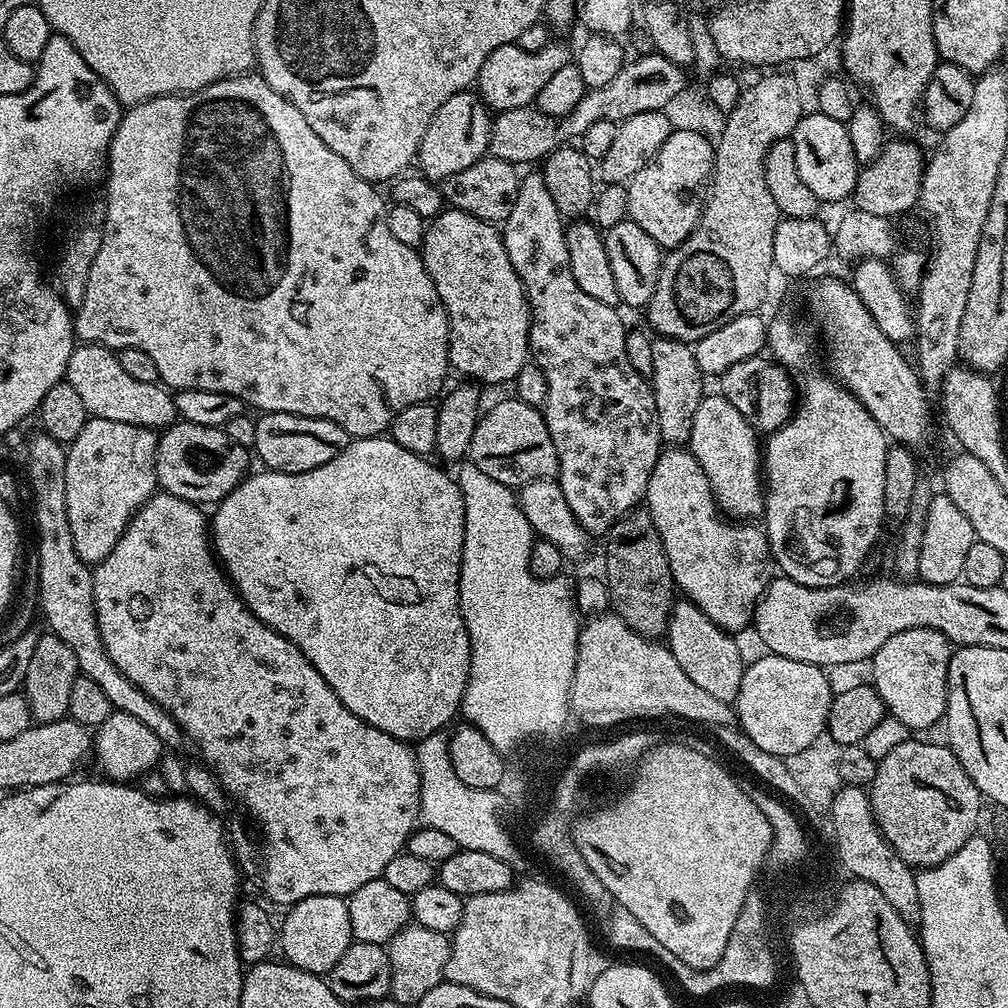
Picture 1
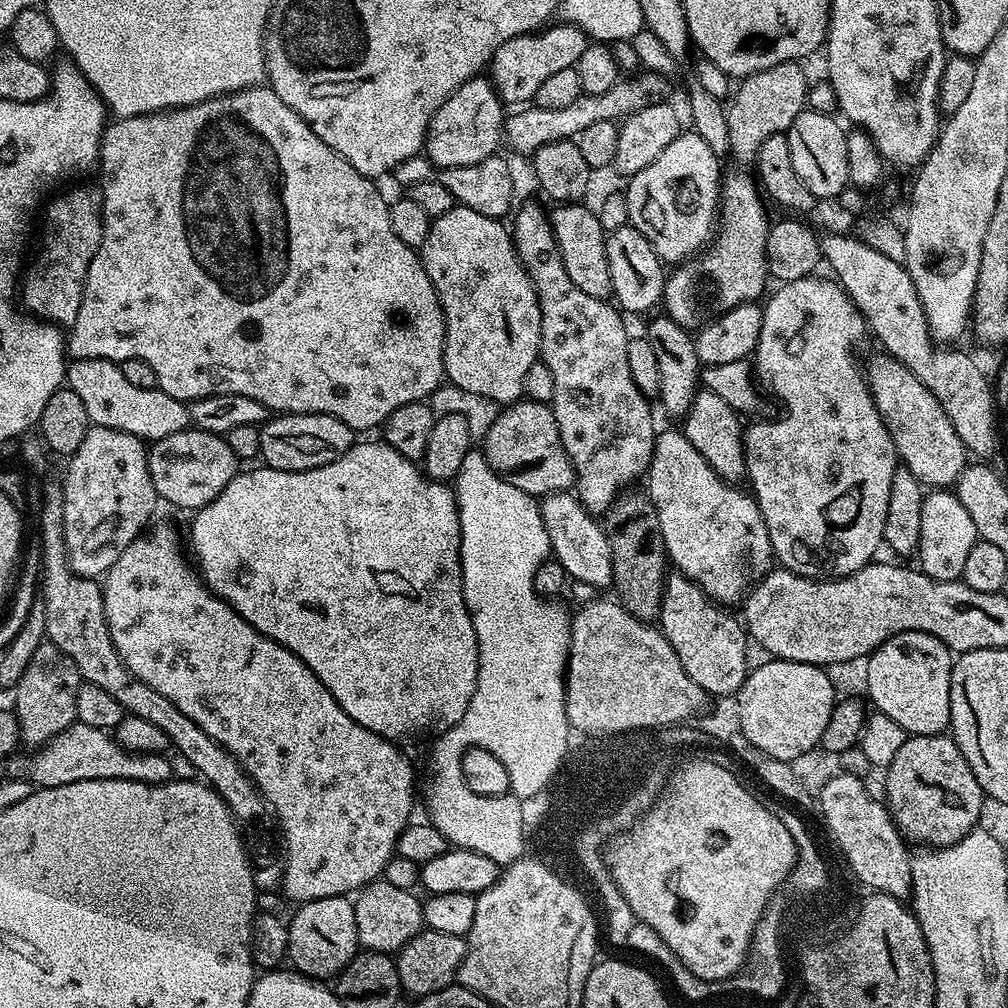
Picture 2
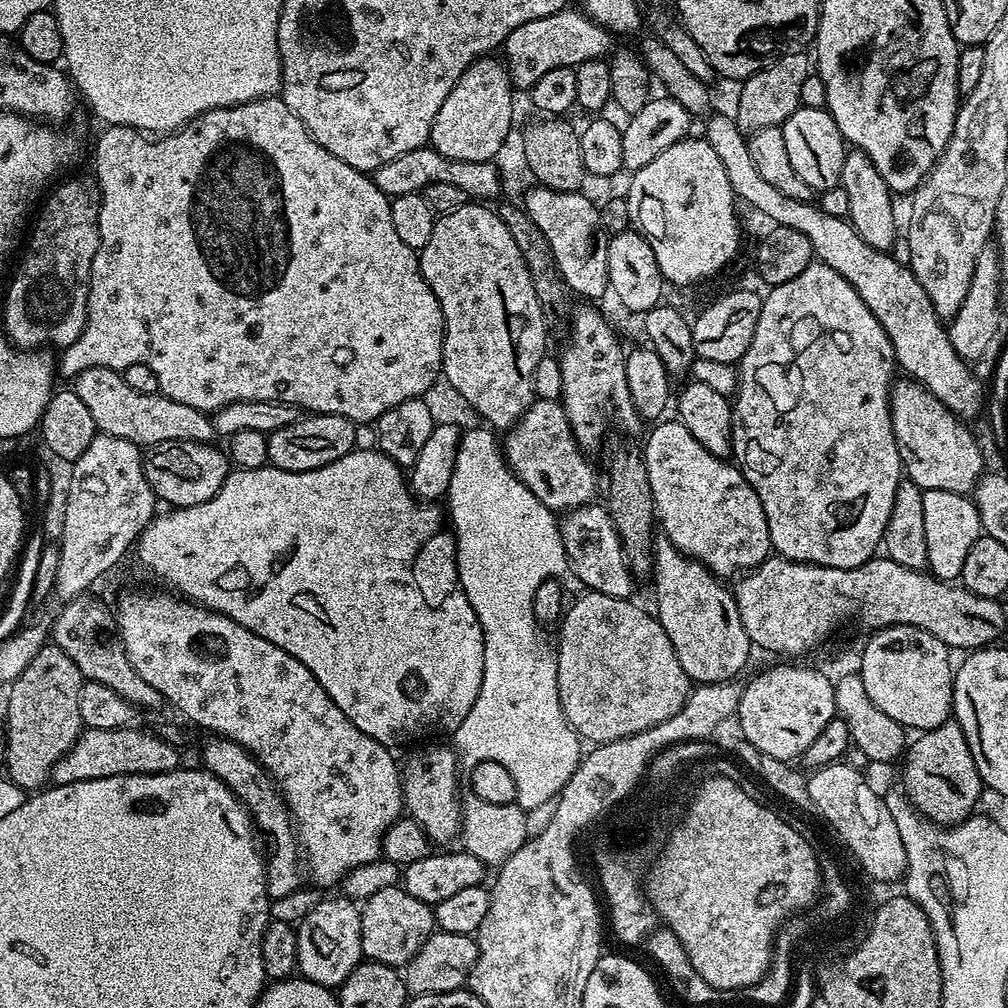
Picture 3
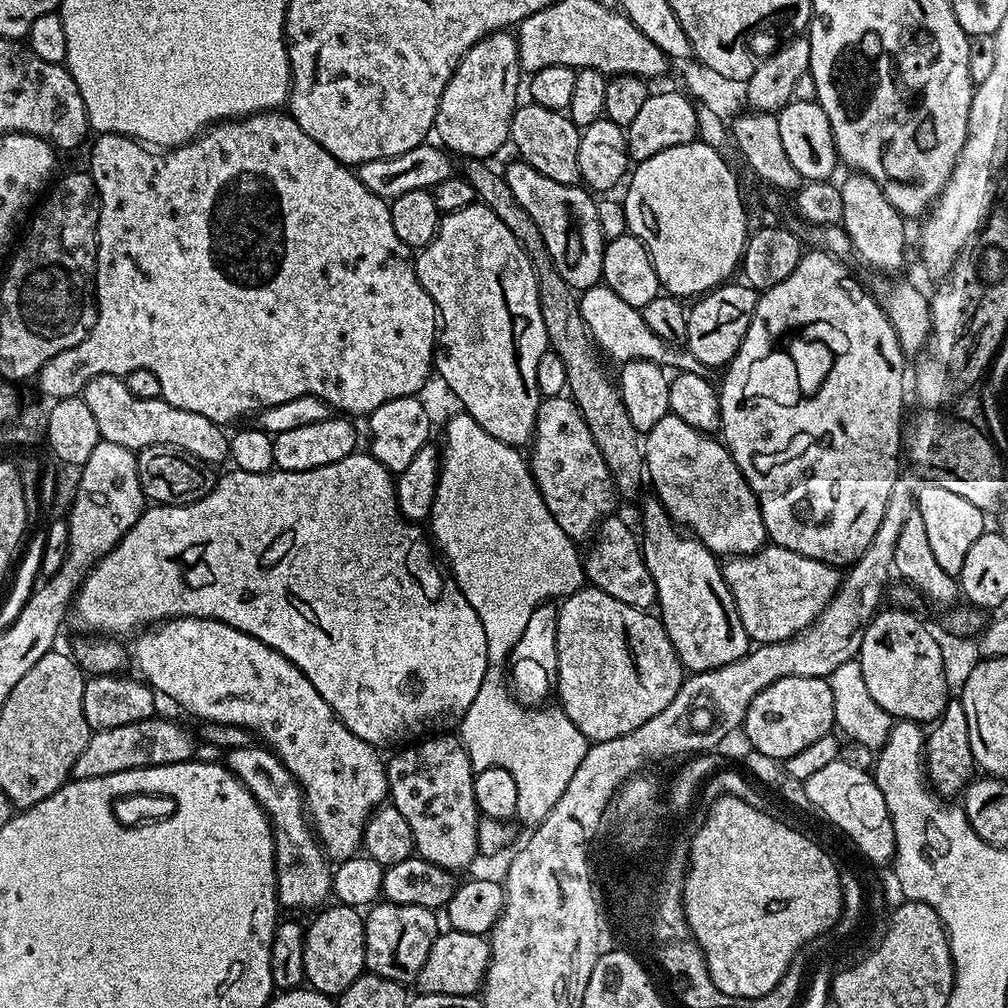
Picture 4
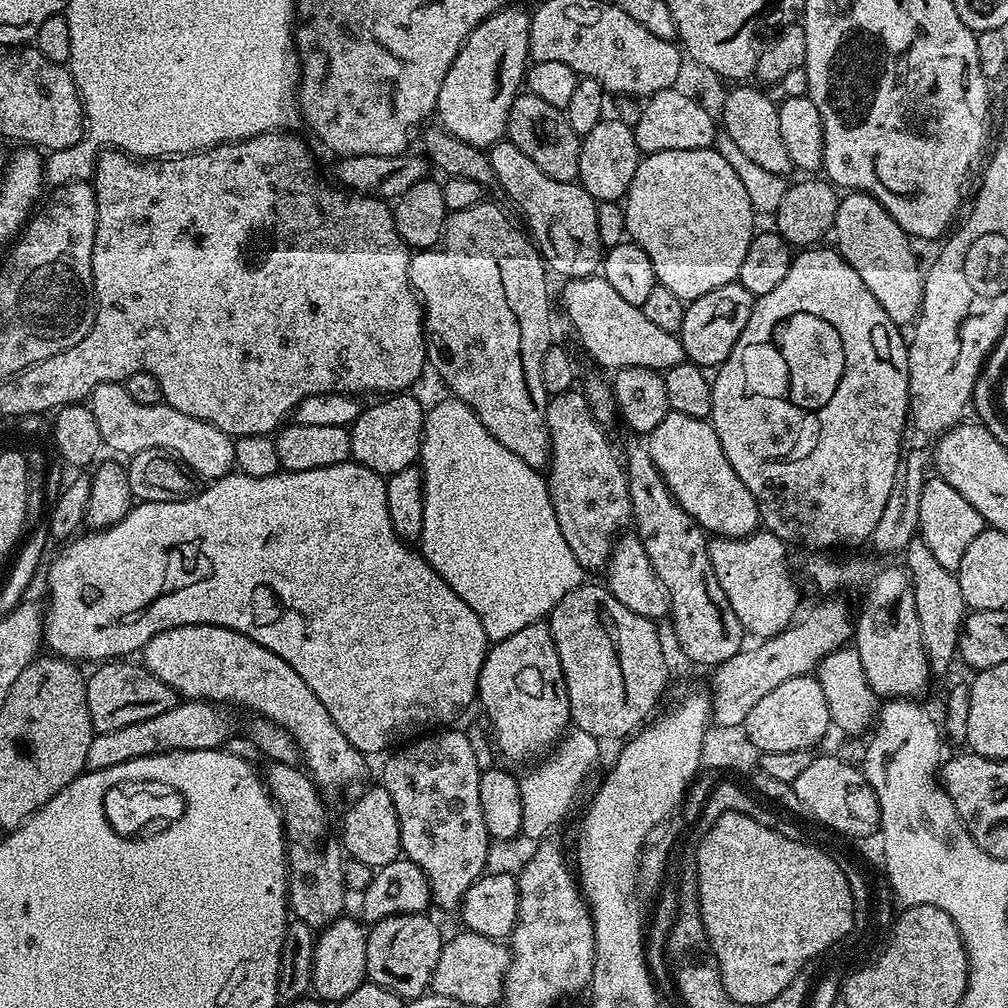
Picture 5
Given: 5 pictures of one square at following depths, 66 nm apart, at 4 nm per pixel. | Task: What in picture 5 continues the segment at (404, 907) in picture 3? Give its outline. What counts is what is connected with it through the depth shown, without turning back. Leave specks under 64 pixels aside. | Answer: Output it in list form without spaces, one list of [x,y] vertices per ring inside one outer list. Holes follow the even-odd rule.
[[[424,912],[414,914],[398,914],[390,918],[382,918],[377,924],[367,929],[368,941],[366,942],[366,970],[367,979],[373,984],[382,986],[394,994],[398,994],[401,1000],[407,1002],[417,1000],[419,996],[429,991],[434,966],[438,966],[438,954],[442,954],[445,937],[440,936],[440,928]]]

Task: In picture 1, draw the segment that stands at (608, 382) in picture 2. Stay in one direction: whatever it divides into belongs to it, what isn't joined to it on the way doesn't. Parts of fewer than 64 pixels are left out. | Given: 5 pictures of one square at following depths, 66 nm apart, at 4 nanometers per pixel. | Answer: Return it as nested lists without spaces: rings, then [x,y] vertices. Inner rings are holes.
[[[539,171],[532,172],[529,176],[525,175],[520,182],[514,210],[510,210],[510,214],[502,225],[502,235],[506,254],[510,258],[510,266],[514,266],[524,287],[524,292],[528,296],[528,306],[532,314],[528,331],[528,350],[531,363],[537,364],[546,374],[546,402],[542,411],[546,426],[550,430],[550,438],[554,438],[554,450],[558,450],[558,462],[560,463],[558,482],[562,486],[562,495],[566,497],[566,506],[570,506],[574,518],[578,518],[578,522],[587,530],[589,537],[596,538],[596,536],[603,537],[607,534],[623,516],[628,515],[639,505],[636,503],[641,503],[644,500],[644,491],[648,488],[650,474],[662,451],[662,441],[658,430],[658,410],[654,402],[651,383],[645,376],[638,374],[638,370],[634,370],[634,366],[630,366],[630,358],[626,358],[626,338],[624,337],[626,325],[620,321],[620,316],[616,313],[617,309],[613,305],[598,302],[598,298],[590,298],[590,294],[584,293],[582,286],[578,286],[578,282],[574,282],[574,274],[570,270],[570,250],[566,250],[564,241],[565,227],[565,217],[560,215],[558,206],[554,206],[554,198],[550,198],[550,190],[546,190],[543,175]]]

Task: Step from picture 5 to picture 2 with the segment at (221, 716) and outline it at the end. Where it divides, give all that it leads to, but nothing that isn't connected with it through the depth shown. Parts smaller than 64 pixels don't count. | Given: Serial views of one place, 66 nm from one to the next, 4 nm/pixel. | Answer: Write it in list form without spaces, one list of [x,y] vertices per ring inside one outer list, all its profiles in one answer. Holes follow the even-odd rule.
[[[82,723],[71,724],[62,734],[43,745],[33,756],[24,760],[24,776],[29,785],[36,788],[53,788],[54,786],[70,786],[70,782],[82,782],[83,780],[137,780],[143,784],[164,784],[173,779],[172,767],[168,756],[158,753],[132,752],[119,743],[115,735],[109,734],[103,728],[86,726]]]

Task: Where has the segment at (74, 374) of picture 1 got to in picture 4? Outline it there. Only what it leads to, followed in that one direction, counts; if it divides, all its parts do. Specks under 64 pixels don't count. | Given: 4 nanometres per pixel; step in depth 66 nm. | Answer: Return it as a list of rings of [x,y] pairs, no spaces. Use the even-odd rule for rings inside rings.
[[[119,376],[94,378],[85,386],[82,397],[98,422],[101,440],[118,442],[118,446],[133,450],[169,444],[203,460],[209,466],[217,466],[228,460],[229,433],[221,425],[210,418],[202,418],[202,414],[194,414],[194,410],[178,410],[178,406],[170,406],[170,402],[163,398],[134,398]]]

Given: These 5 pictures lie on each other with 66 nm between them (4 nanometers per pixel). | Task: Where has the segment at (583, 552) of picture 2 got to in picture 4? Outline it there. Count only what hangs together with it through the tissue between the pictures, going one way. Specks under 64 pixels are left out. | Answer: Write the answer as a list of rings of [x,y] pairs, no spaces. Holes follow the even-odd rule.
[[[613,514],[599,525],[596,545],[582,560],[582,572],[591,587],[610,594],[610,598],[618,598],[618,602],[626,602],[635,608],[651,609],[656,604],[656,587],[650,570],[646,570],[644,555],[640,552],[640,540],[637,533],[628,529],[624,520]]]

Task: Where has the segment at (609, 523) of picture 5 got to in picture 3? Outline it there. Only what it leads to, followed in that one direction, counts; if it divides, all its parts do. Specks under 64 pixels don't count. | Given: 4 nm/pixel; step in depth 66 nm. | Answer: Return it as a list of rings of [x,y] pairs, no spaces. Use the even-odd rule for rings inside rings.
[[[533,400],[505,436],[502,451],[509,468],[545,506],[559,510],[563,504],[587,506],[597,499],[596,472],[574,438],[560,400]]]

